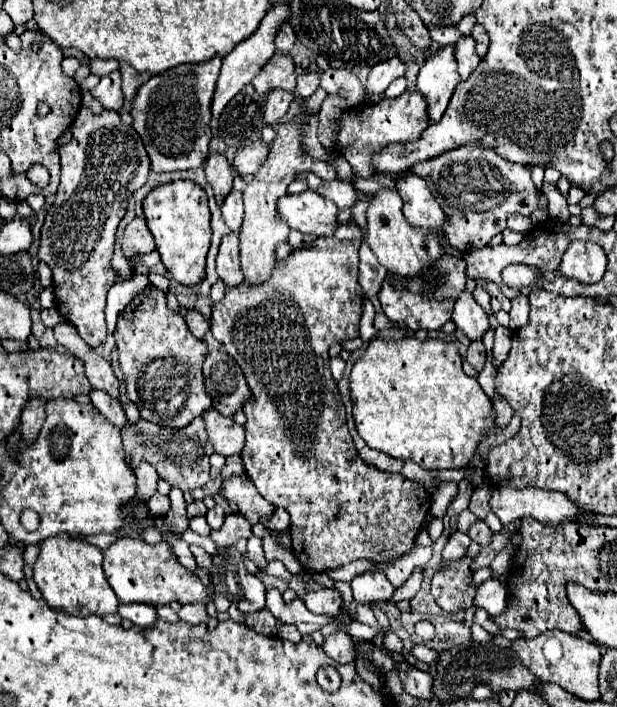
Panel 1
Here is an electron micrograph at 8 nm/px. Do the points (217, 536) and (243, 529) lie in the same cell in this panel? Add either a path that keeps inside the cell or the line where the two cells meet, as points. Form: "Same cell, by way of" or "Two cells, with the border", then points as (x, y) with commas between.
Same cell, by way of (231, 539)

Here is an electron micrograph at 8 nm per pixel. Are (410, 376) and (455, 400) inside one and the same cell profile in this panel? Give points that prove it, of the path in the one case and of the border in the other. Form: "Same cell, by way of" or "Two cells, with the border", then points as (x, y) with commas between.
Same cell, by way of (442, 404)

